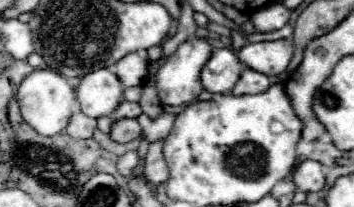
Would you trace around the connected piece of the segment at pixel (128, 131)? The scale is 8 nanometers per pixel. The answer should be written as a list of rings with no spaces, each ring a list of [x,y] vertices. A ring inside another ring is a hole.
[[[123,118],[123,120],[117,120],[113,124],[113,130],[111,130],[111,138],[115,142],[121,142],[121,144],[127,144],[135,138],[141,136],[141,126],[137,122],[137,118]]]

